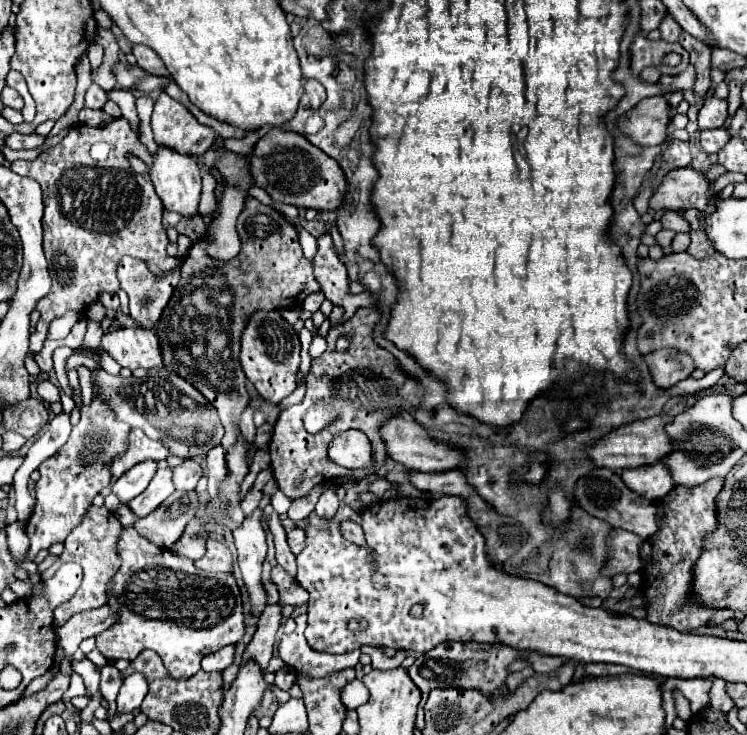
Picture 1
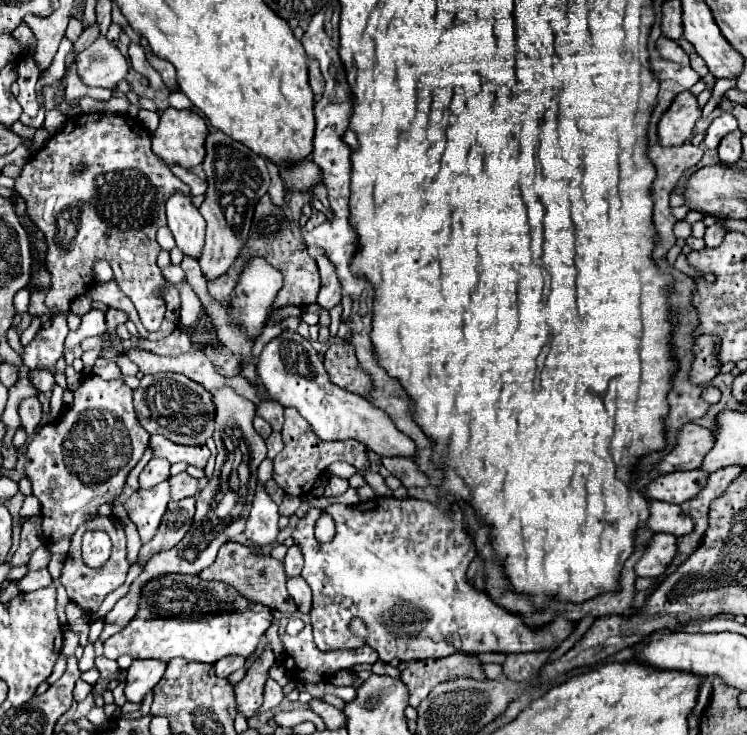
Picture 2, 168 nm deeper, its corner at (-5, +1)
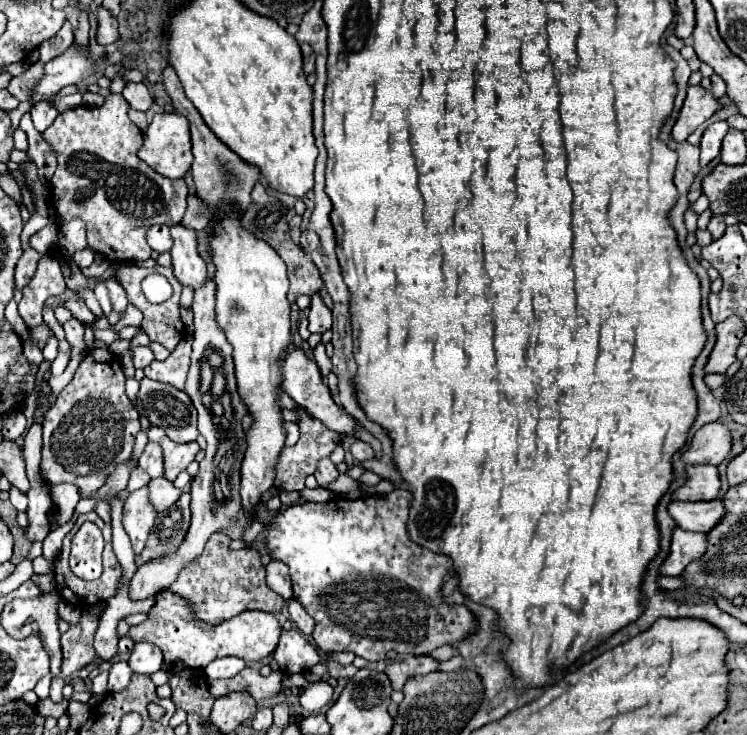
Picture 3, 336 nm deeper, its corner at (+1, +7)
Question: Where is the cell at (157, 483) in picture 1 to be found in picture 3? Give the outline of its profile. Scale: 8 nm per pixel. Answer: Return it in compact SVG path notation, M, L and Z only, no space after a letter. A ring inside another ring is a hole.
M140 488L136 492L132 492L126 502L124 508L130 508L130 522L128 522L128 536L132 540L134 552L140 554L146 538L154 526L154 518L156 512L152 512L152 504L148 504L148 488Z

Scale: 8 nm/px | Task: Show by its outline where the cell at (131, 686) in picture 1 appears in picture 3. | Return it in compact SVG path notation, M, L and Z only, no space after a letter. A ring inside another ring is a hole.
M138 642L128 662L136 674L154 674L162 668L162 650L150 642Z

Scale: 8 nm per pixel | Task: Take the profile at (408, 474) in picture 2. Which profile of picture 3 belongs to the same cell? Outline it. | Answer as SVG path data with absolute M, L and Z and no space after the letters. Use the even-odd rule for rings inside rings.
M356 440L356 442L350 446L350 452L352 452L352 456L354 456L356 460L368 460L368 458L372 458L372 448L370 448L370 444L360 442L360 440Z

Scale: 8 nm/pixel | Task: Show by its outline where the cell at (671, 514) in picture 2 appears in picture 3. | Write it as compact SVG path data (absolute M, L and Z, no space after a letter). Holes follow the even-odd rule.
M724 500L712 502L672 502L668 506L670 516L684 530L708 534L726 514Z

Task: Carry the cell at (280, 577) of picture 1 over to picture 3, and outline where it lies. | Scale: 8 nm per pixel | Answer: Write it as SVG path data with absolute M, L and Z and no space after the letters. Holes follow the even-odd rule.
M216 532L206 542L204 552L188 566L184 566L174 584L168 586L172 594L182 596L194 610L196 620L206 624L222 624L246 610L262 610L262 612L278 612L284 606L284 600L276 596L266 586L266 570L260 564L260 554L252 548L230 550L230 538Z

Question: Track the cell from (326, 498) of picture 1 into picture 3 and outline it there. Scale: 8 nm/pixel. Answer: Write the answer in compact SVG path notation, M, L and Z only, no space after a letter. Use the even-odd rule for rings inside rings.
M322 458L322 460L318 462L318 468L316 468L314 476L316 476L318 484L320 484L320 486L324 486L324 484L334 482L334 480L338 478L338 470L336 470L336 466L332 464L332 460L330 460L330 458Z

